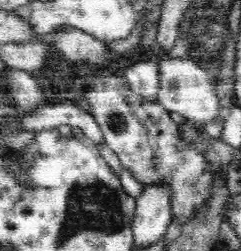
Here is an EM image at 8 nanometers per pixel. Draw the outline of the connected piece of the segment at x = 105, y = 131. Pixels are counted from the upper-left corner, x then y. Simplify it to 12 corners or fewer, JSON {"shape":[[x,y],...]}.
{"shape":[[94,78],[90,115],[143,187],[183,226],[214,176],[160,102]]}

